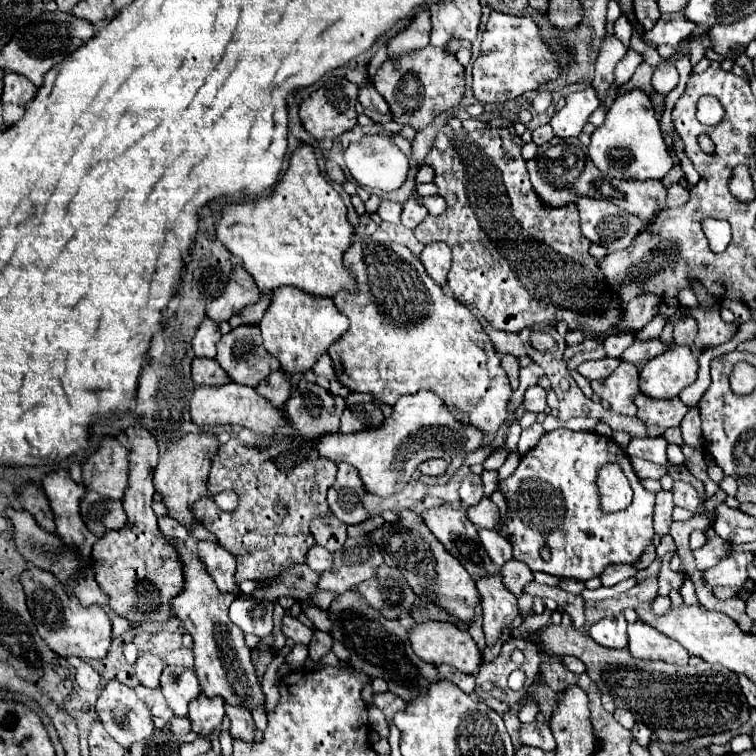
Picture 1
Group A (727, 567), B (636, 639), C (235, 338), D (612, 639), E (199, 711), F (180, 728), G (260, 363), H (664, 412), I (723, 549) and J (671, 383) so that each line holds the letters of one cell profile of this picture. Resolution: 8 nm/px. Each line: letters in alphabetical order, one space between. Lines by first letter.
A
B
C G
D
E
F
H
I
J

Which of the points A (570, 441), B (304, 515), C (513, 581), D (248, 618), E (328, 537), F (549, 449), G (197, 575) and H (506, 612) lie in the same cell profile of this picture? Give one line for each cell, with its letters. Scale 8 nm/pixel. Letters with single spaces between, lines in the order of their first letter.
A F
B
C
D
E
G
H

